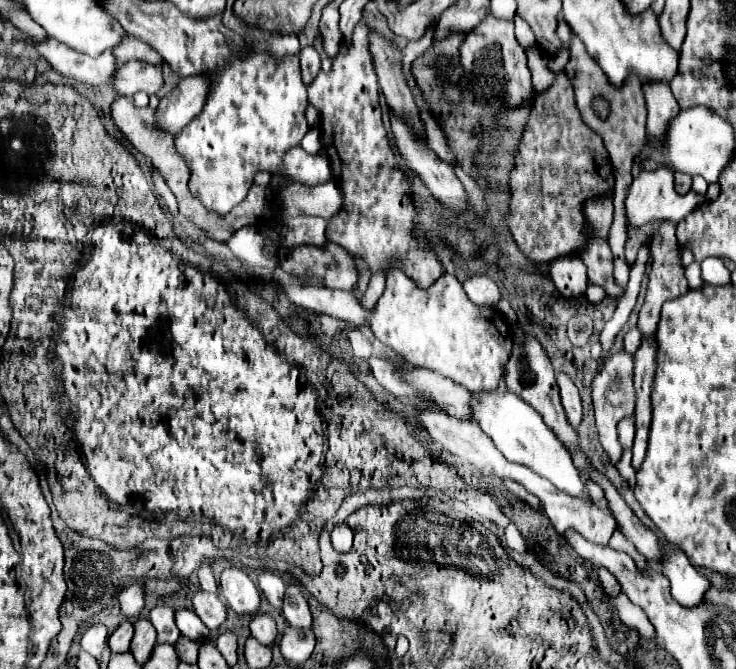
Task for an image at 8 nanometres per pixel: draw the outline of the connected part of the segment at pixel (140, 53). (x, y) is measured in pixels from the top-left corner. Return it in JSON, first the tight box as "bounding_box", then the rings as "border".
{"bounding_box":[113,36,161,64],"border":[[[123,36],[121,44],[117,44],[113,48],[113,56],[115,56],[117,64],[123,64],[131,58],[137,58],[137,60],[143,60],[143,62],[149,62],[149,64],[161,62],[161,56],[149,44],[145,44],[139,38],[133,38],[133,36]]]}

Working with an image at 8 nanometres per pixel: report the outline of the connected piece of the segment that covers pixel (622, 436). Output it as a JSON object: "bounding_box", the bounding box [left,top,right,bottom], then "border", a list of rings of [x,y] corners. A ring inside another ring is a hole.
{"bounding_box":[617,418,635,448],"border":[[[625,418],[623,422],[617,424],[619,430],[619,442],[623,448],[631,448],[633,444],[633,436],[635,436],[635,426],[633,426],[633,418]]]}

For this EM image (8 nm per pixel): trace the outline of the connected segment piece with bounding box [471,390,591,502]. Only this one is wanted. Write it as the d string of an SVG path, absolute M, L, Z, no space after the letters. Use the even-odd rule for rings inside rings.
M477 392L473 396L473 420L479 422L481 430L495 442L495 446L503 452L503 456L511 462L519 462L529 466L535 474L547 478L557 490L591 502L585 484L579 476L579 470L573 466L571 454L567 452L567 448L563 446L563 442L545 426L543 418L523 400L519 400L515 394L511 392ZM509 400L513 402L513 408L509 408Z

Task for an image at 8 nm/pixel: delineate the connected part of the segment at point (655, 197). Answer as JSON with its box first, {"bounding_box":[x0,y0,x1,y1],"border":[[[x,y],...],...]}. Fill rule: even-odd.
{"bounding_box":[625,168,705,228],"border":[[[659,168],[655,172],[641,172],[627,188],[625,198],[625,210],[627,210],[627,226],[637,228],[647,222],[661,222],[661,220],[683,220],[689,212],[693,212],[705,198],[695,194],[693,190],[685,196],[677,194],[673,190],[673,172],[667,172],[667,168]]]}

